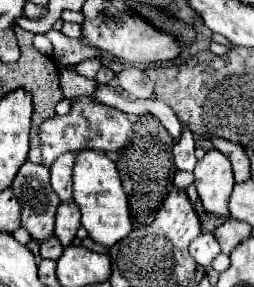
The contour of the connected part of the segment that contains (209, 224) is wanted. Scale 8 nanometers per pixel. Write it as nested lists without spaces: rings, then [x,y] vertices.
[[[200,200],[194,204],[194,210],[196,210],[196,214],[198,214],[198,218],[200,218],[200,224],[202,224],[202,232],[214,232],[220,224],[224,224],[228,218],[224,218],[224,216],[216,216],[216,214],[208,214],[204,208],[202,208],[202,204],[200,204]]]

